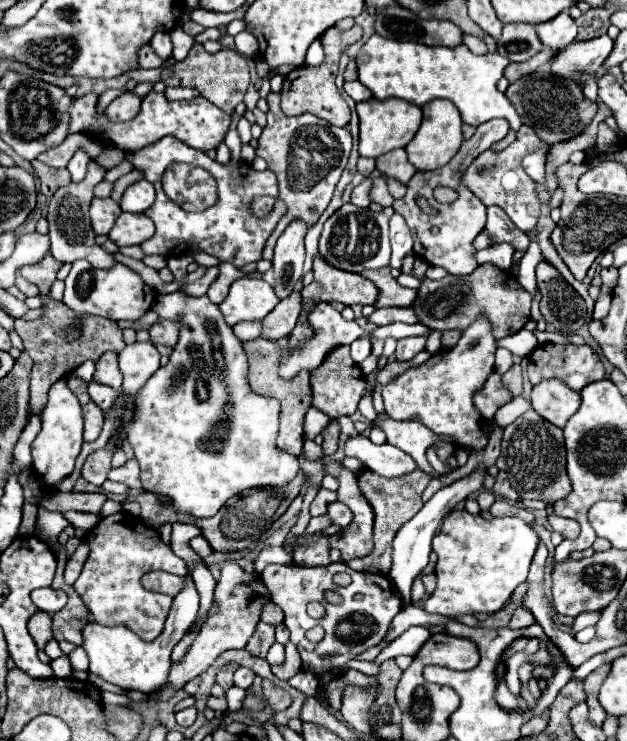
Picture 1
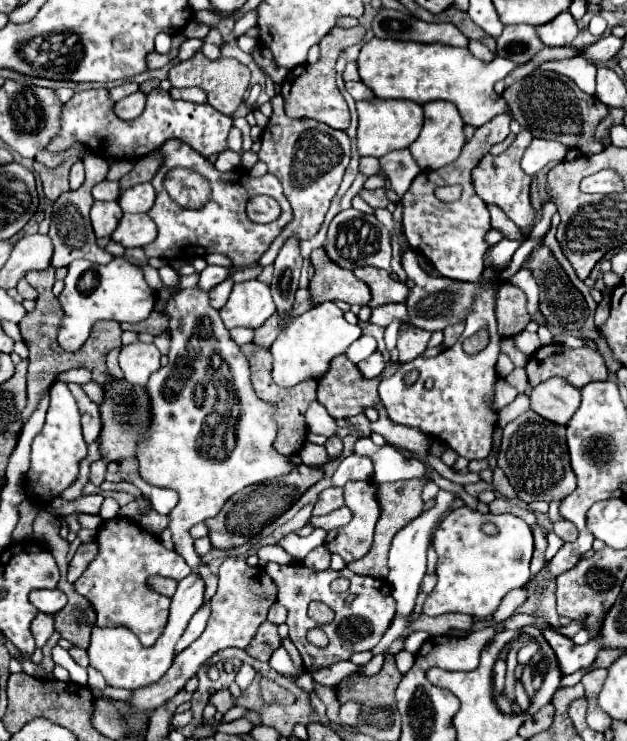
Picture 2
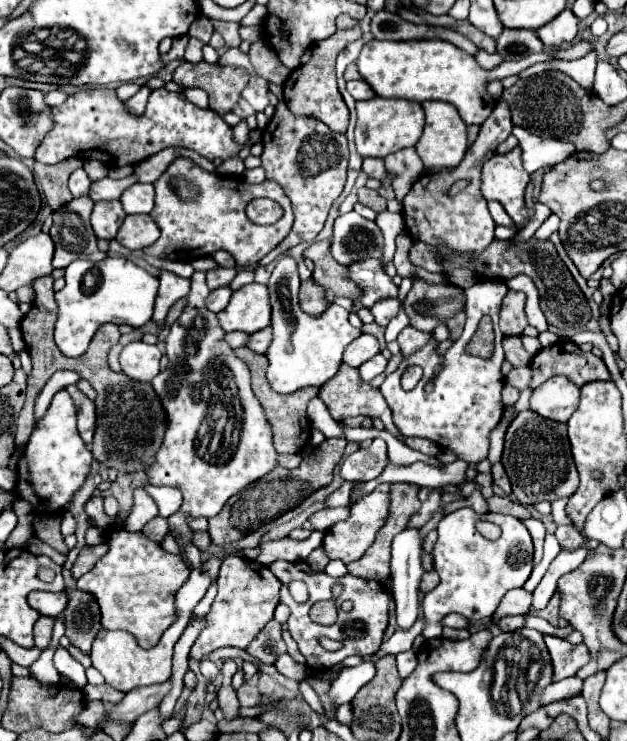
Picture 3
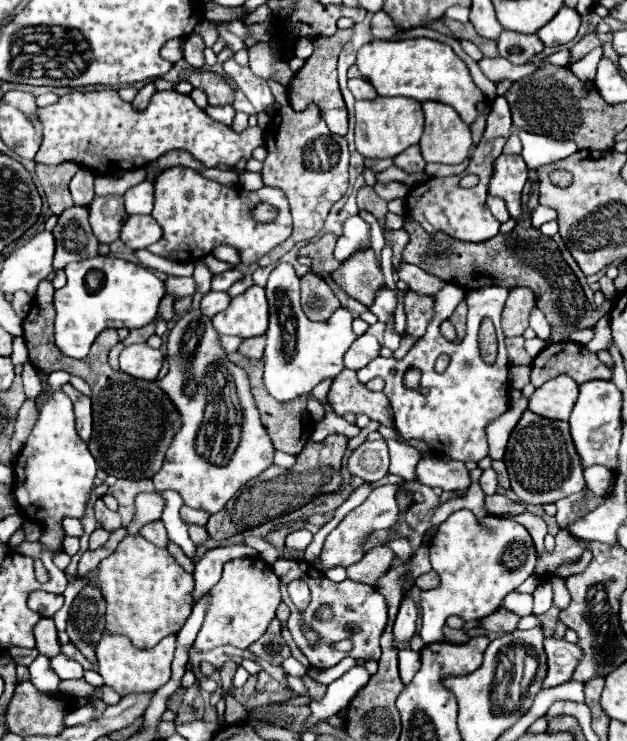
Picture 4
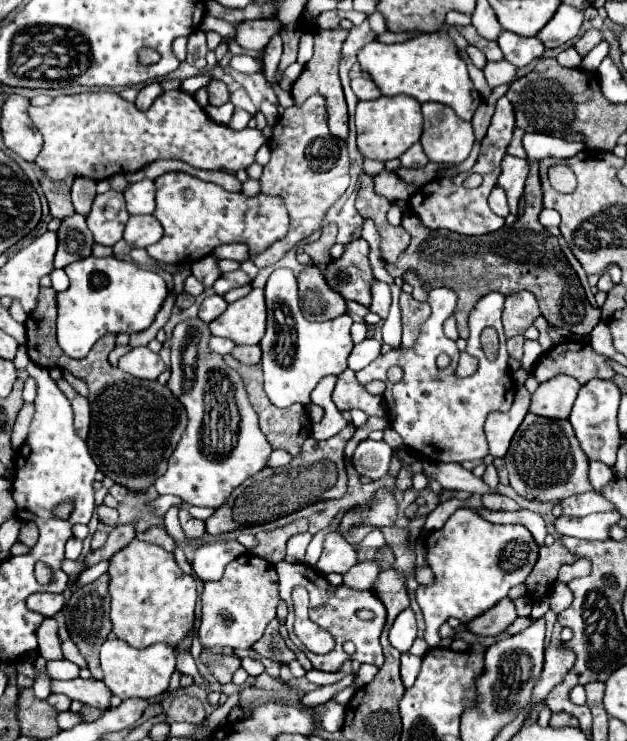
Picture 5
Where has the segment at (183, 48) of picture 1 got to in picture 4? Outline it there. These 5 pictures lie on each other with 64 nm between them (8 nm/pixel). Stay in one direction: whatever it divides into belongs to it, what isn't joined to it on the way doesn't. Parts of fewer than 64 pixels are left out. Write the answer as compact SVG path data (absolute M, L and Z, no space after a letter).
M192 32L192 36L186 38L184 42L184 60L194 66L194 68L202 68L204 66L204 40L200 34Z

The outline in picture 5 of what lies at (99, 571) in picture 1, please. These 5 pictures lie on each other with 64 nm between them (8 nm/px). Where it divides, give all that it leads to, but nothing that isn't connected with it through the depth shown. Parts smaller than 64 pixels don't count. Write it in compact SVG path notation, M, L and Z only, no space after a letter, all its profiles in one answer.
M132 540L126 548L116 552L110 558L110 596L112 596L112 632L128 642L134 648L148 648L156 642L164 642L174 650L178 660L178 670L182 674L190 674L194 682L206 685L190 652L180 652L180 642L190 636L194 628L194 606L196 606L196 580L188 574L182 574L178 564L174 562L174 554L166 552L160 546Z

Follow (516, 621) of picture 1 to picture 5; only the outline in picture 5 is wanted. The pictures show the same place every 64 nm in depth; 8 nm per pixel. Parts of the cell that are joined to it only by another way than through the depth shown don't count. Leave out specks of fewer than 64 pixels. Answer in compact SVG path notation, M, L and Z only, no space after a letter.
M504 598L500 600L494 608L486 610L484 614L476 616L474 620L470 620L466 624L466 628L472 632L472 634L478 634L478 636L498 636L502 634L512 622L516 620L516 606L512 602L512 598Z

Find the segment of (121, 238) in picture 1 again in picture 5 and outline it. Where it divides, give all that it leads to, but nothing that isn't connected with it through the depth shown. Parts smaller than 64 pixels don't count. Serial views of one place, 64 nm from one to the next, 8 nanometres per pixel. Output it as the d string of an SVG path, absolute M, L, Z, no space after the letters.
M130 216L124 240L132 248L148 248L162 238L162 224L154 216Z

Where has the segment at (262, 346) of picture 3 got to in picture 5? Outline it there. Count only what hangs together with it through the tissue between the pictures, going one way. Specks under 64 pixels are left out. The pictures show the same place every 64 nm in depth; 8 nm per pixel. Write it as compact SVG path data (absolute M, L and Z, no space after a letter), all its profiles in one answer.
M236 346L236 348L232 350L232 356L234 356L238 362L250 366L250 364L258 364L258 362L260 362L262 352L260 352L260 346Z

